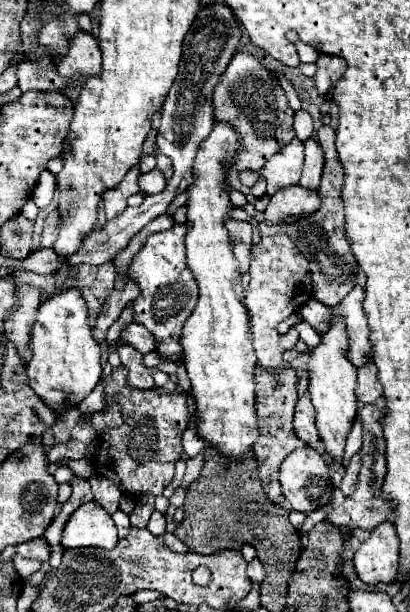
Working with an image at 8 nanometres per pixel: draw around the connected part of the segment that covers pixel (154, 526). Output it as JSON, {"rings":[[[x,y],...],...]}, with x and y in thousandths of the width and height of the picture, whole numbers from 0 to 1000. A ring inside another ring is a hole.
{"rings":[[[376,833],[376,837],[371,837],[371,843],[366,843],[366,853],[361,853],[361,866],[366,866],[366,869],[376,869],[376,876],[390,876],[390,873],[400,869],[400,863],[405,863],[400,840],[390,840],[385,833]]]}

